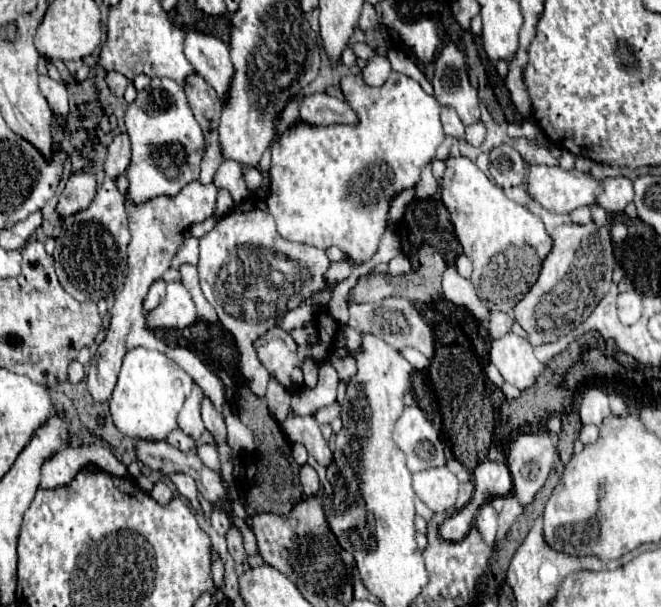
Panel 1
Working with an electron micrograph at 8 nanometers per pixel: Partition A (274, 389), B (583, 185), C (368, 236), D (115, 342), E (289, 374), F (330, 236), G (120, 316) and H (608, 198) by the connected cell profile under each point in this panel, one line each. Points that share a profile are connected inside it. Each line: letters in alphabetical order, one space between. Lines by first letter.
A
B
C F
D G
E
H

